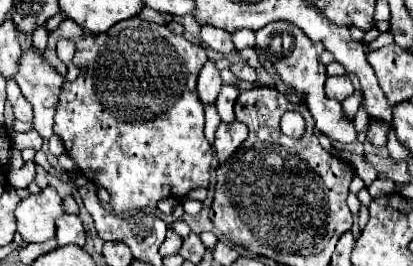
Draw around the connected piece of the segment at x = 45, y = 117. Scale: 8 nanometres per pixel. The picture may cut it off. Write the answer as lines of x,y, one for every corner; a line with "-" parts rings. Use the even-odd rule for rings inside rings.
34,49
26,51
20,59
16,83
24,95
24,99
34,109
32,127
38,131
42,139
48,139
54,131
54,113
60,95
60,87
64,83
58,71
52,71
48,63
44,63
42,53

